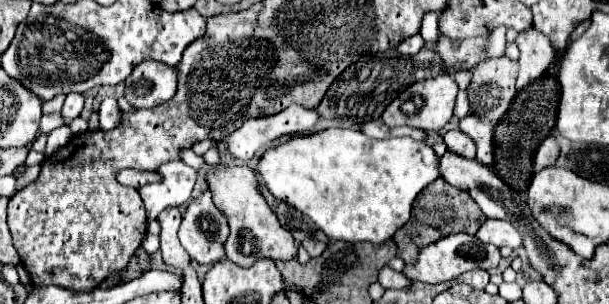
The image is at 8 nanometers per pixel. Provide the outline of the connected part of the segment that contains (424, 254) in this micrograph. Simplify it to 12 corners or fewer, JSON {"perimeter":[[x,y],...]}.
{"perimeter":[[445,236],[405,264],[409,280],[439,284],[499,264],[497,246]]}

